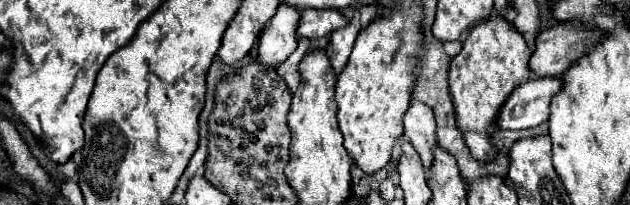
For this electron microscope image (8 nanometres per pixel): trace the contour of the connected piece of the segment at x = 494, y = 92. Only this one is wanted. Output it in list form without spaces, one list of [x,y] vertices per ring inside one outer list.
[[[493,16],[481,20],[475,28],[469,28],[461,52],[449,64],[449,92],[455,102],[457,126],[463,132],[471,154],[479,162],[497,156],[495,146],[489,142],[489,128],[507,96],[521,84],[521,80],[525,82],[529,78],[529,58],[531,50],[515,26],[503,16]]]

